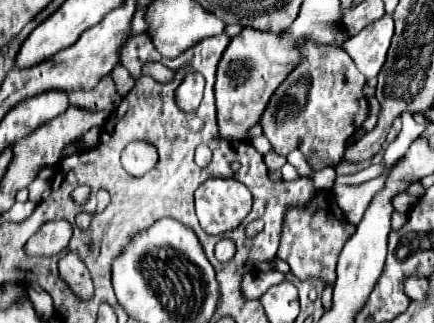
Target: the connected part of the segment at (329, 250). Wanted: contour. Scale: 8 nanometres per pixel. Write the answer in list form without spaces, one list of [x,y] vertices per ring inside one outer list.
[[[317,192],[315,200],[311,200],[307,208],[291,208],[291,212],[287,212],[287,224],[283,224],[283,236],[277,250],[277,258],[285,260],[299,280],[321,278],[333,284],[339,252],[343,244],[353,236],[353,232],[355,226],[347,222],[343,210],[335,202],[333,192]]]

